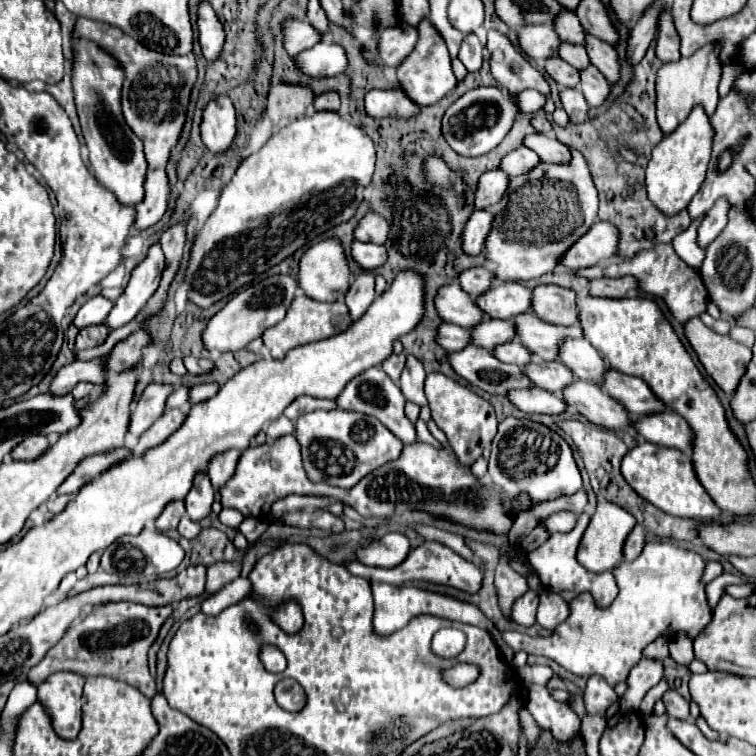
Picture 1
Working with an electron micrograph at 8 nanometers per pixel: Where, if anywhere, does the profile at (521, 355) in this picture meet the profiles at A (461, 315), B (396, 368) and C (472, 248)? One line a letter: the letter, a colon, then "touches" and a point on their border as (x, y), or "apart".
A: apart
B: apart
C: apart

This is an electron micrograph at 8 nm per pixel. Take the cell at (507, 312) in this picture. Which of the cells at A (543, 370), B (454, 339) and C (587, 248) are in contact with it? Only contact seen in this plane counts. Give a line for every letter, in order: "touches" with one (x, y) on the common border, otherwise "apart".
A: apart
B: apart
C: apart

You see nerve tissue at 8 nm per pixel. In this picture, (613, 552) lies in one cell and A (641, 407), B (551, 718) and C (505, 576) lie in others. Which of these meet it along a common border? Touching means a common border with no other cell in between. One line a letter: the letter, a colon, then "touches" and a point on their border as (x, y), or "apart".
A: apart
B: apart
C: apart

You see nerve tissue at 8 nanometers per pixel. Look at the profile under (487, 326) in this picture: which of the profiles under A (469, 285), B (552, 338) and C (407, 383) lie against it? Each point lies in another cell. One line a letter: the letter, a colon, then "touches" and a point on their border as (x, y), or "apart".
A: apart
B: touches (513, 328)
C: apart

